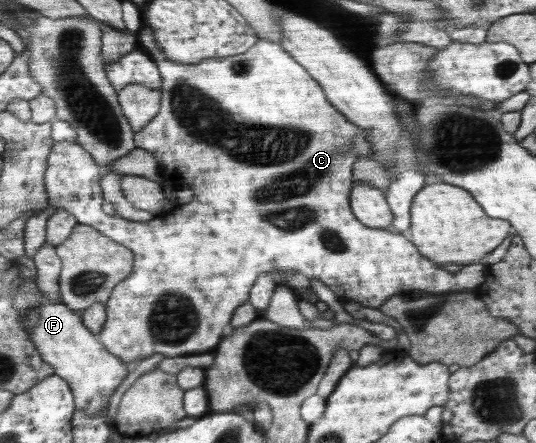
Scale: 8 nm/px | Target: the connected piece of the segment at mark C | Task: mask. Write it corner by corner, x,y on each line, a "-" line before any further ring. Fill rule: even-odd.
143,25
140,32
136,34
138,47
143,49
151,59
156,63
162,84
160,84
161,106
158,114
140,130
133,134
135,146
152,153
156,157
156,162
161,170
161,174
165,179
174,179
181,186
190,188
194,192
194,200
188,204
177,205
180,212
173,214
174,218
160,218
160,226
158,226
158,217
146,223
131,222
118,216
108,216
102,210
103,194
100,186
101,169
96,162
90,158
90,154
76,143
74,140
64,140
64,142
56,142
52,145
50,154
48,155
48,165
44,171
44,186
48,192
47,202
56,206
58,210
66,210
70,212
78,223
87,224
108,236
111,240
118,242
132,250
134,253
134,269
133,272
120,284
114,286
110,298
105,302
106,322
102,326
102,331
96,336
99,342
115,357
120,358
122,362
131,368
142,359
152,356
152,354
163,354
165,357
172,358
175,356
191,355
213,352
218,344
223,340
224,326
228,328
232,312
242,306
249,299
249,294
254,282
261,275
271,277
278,286
285,286
284,280
296,274
302,274
308,279
316,279
322,282
324,286
328,286
343,303
358,302
360,306
368,308
376,308
384,304
384,300
394,295
409,296
414,290
422,290
428,295
442,293
445,291
466,291
474,290
478,285
482,284
485,278
486,268
476,260
484,258
488,252
492,252
494,248
498,248
500,244
514,231
509,222
504,219
494,219
488,217
476,203
474,197
465,188
454,186
448,183
436,183
424,185
420,192
414,196
410,215
410,238
405,238
400,234
392,234
386,230
377,230
367,228
365,224
359,222
351,212
350,206
350,190
354,183
353,168
358,158
372,159
372,143
368,141
370,131
352,123
344,114
340,113
324,95
322,87
309,74
309,72
301,64
298,64
283,47
278,43
266,39
258,39
252,47
246,52
239,55
228,56
228,58
214,58
202,60
198,64
176,64
170,62
164,52
160,52
160,48
154,42
152,30
150,26
-
446,263
454,263
463,265
464,268
459,272
448,272
443,270
440,265

